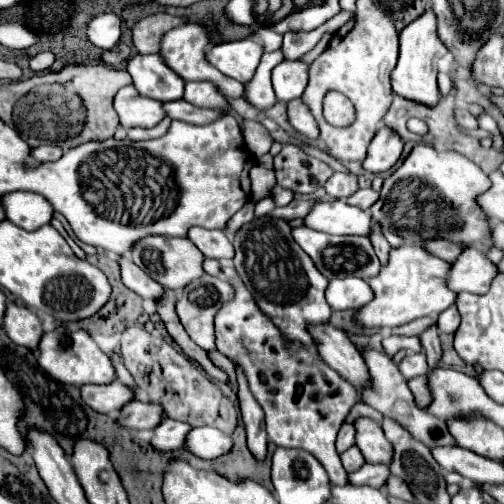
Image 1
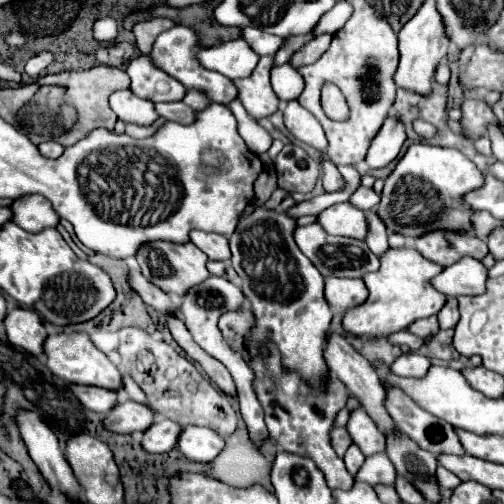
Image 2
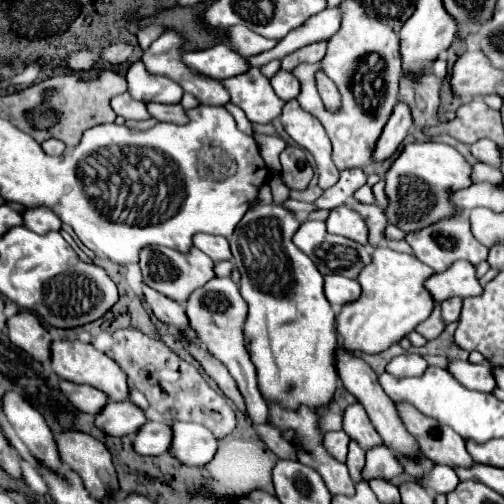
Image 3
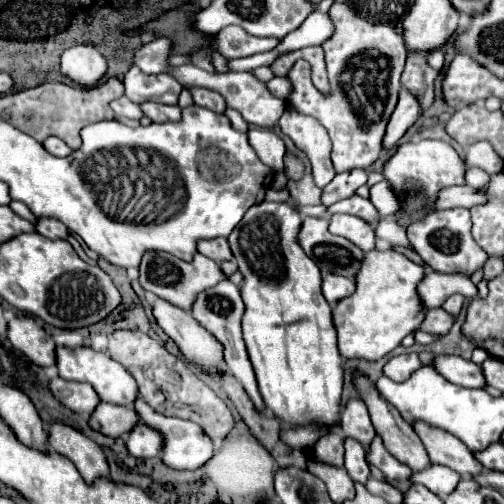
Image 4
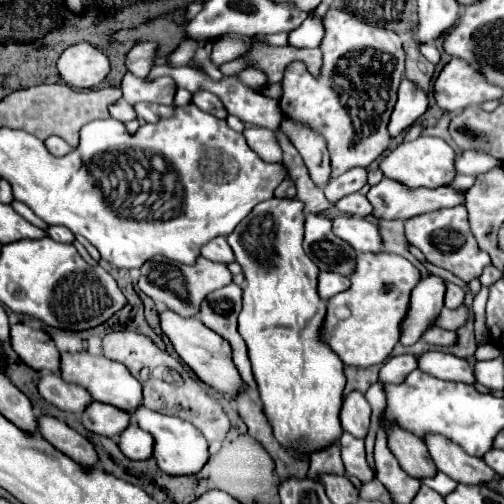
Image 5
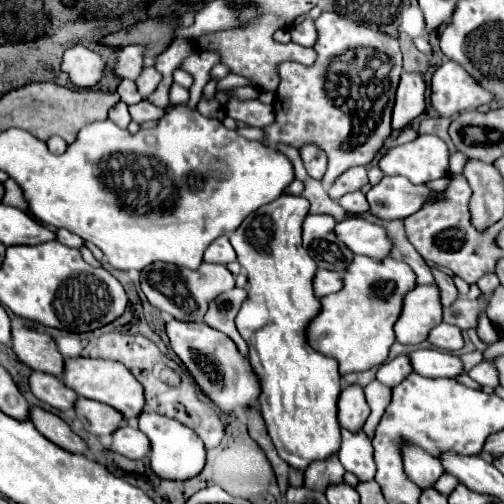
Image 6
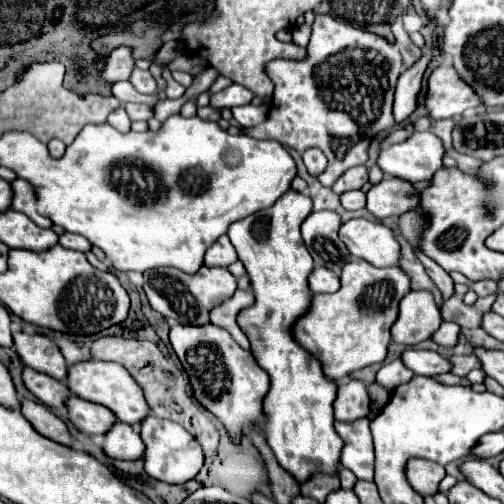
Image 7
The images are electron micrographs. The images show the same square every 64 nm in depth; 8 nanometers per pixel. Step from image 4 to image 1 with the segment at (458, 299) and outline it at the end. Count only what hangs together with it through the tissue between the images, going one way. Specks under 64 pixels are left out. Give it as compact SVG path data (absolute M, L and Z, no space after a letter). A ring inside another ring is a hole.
M450 306L448 310L444 310L440 316L438 316L438 328L440 332L444 334L454 334L460 326L460 314L456 310L456 306Z

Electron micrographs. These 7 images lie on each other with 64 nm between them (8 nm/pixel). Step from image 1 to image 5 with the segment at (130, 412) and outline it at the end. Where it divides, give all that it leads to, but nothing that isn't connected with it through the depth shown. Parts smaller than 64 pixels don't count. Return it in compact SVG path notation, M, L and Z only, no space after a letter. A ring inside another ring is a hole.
M94 402L88 406L88 410L82 416L82 424L100 436L108 436L108 438L118 438L120 432L124 432L124 428L128 428L130 424L130 414L114 408L110 404L104 402Z

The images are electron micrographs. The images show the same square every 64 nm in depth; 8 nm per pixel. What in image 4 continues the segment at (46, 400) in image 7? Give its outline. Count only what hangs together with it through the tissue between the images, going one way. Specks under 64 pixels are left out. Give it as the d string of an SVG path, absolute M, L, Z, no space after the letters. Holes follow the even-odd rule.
M54 378L50 382L50 390L62 404L66 404L70 410L80 414L92 414L100 404L100 396L94 392L90 384Z

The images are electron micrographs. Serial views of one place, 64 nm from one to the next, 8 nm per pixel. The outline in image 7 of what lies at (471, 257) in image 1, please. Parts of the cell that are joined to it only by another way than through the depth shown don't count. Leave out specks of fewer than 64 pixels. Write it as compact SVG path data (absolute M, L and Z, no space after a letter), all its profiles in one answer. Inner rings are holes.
M412 290L400 302L400 316L392 326L392 340L396 344L414 346L428 340L440 324L442 316L432 292Z

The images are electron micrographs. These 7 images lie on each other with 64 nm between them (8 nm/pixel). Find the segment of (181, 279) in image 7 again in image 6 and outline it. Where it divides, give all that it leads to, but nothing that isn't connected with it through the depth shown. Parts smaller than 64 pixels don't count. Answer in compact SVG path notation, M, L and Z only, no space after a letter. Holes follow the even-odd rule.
M156 262L156 264L148 264L148 268L144 268L140 276L140 288L150 300L150 304L170 314L172 318L184 322L200 322L208 310L208 302L218 294L230 290L232 286L234 286L234 276L230 274L230 270L226 266L220 264L216 266L208 262L202 262L200 268L196 270Z

